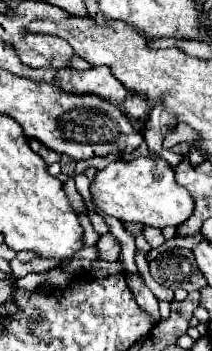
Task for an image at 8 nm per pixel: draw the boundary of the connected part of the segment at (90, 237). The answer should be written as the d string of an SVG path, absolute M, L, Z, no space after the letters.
M81 213L78 215L80 224L84 229L83 239L86 246L94 245L98 242L100 235L94 230L88 216Z

